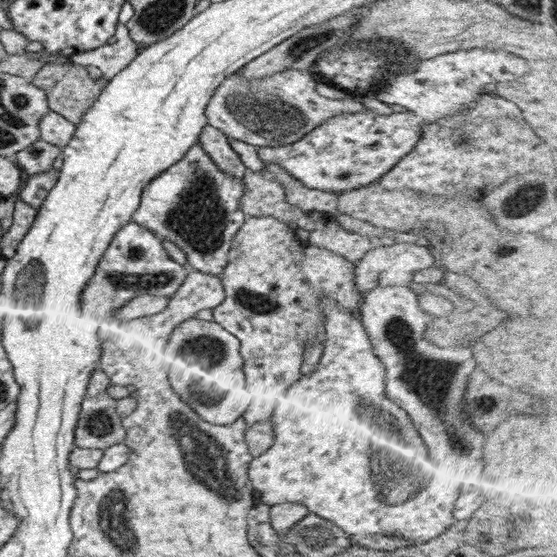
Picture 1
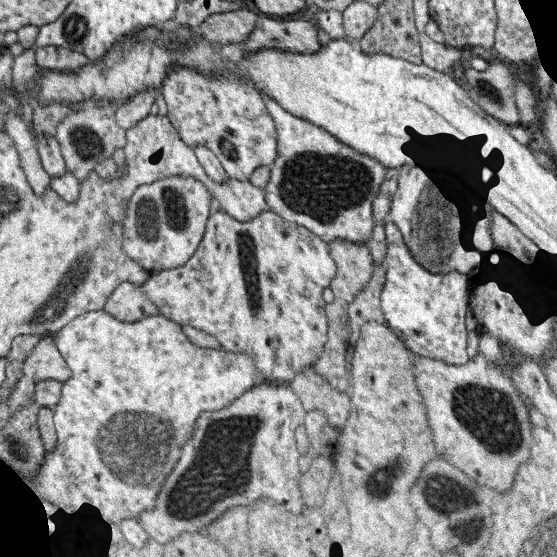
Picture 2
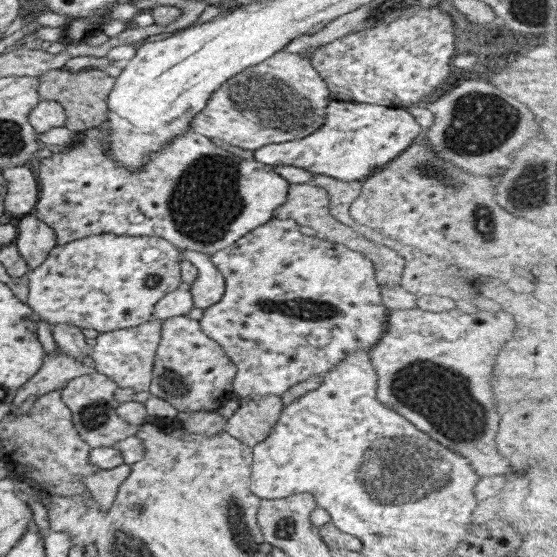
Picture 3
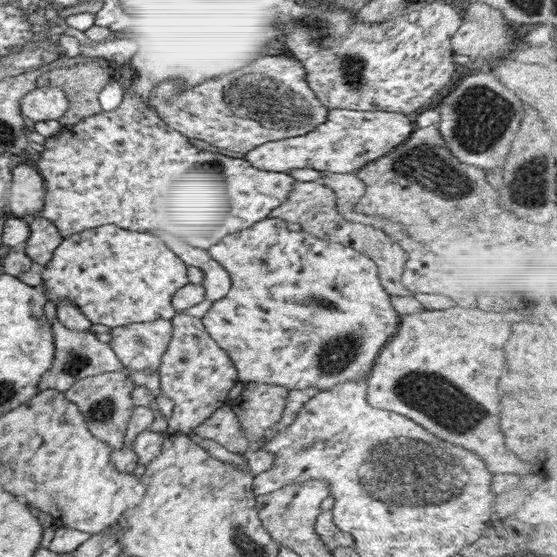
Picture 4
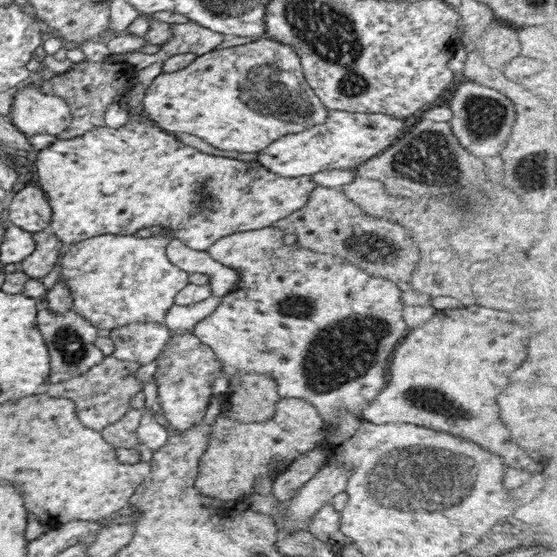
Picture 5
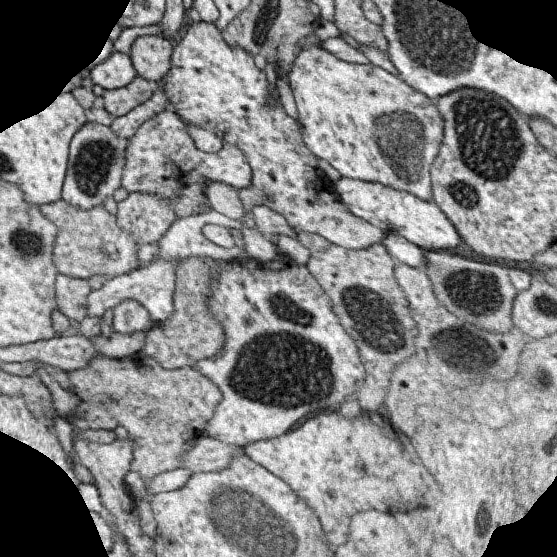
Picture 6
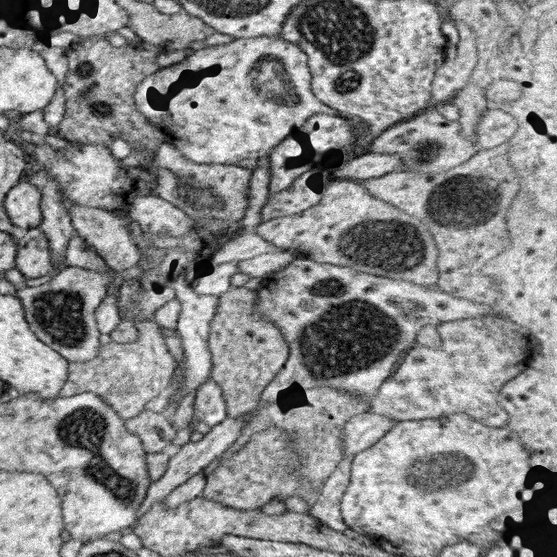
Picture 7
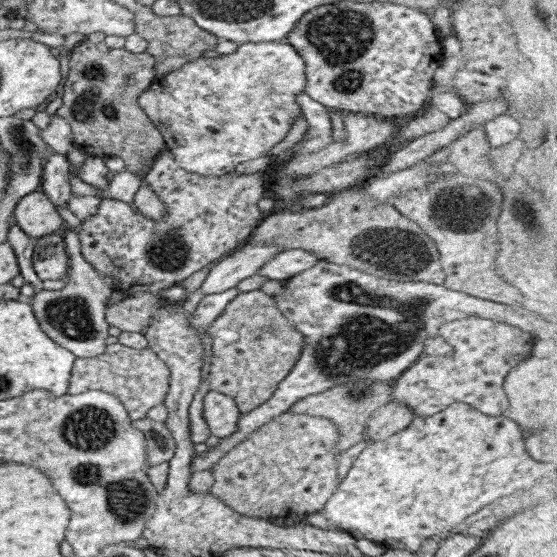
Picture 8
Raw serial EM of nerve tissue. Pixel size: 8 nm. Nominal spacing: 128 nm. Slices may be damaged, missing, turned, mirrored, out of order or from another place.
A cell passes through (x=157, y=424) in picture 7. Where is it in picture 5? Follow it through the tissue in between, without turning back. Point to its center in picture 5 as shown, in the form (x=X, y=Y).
(x=122, y=434)

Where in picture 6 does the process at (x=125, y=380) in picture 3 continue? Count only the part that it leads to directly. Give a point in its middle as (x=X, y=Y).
(x=145, y=216)

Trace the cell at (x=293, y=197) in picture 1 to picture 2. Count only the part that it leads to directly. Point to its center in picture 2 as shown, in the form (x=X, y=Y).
(x=366, y=306)

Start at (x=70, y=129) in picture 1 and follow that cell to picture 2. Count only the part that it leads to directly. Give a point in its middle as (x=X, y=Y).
(x=358, y=17)

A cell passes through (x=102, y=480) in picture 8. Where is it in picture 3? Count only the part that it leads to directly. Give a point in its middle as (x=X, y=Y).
(x=42, y=442)

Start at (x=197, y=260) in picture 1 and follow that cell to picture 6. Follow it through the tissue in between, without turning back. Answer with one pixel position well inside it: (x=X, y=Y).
(x=210, y=84)

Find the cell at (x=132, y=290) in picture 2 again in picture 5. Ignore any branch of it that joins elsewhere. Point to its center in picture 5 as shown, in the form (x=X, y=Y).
(x=249, y=398)

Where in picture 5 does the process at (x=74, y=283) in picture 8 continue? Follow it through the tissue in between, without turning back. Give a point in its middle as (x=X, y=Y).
(x=70, y=340)

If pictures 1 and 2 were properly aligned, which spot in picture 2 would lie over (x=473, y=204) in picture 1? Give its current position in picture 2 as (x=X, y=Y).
(x=414, y=448)

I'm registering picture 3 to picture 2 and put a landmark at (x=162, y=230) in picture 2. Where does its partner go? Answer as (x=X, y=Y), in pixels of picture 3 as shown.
(x=200, y=377)

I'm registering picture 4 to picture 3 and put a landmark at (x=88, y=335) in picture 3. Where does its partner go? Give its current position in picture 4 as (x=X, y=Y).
(x=97, y=330)

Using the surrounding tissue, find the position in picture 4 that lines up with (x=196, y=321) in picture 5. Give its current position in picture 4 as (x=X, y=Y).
(x=204, y=318)

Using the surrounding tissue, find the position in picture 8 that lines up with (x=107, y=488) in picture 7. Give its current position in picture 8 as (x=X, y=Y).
(x=105, y=489)

